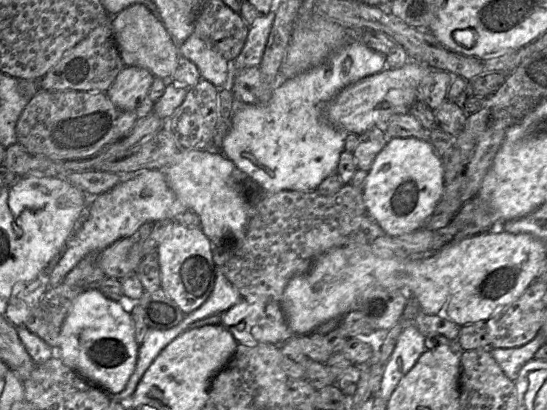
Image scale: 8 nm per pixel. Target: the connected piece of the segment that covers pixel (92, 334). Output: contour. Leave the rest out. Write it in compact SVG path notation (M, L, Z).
M86 289L75 298L64 320L58 347L54 349L68 367L77 371L89 382L102 387L107 393L117 394L125 388L135 369L139 345L135 339L130 314L121 307L120 303L107 298L99 289Z

